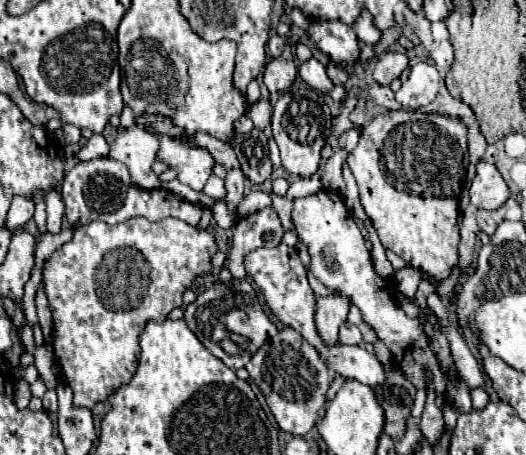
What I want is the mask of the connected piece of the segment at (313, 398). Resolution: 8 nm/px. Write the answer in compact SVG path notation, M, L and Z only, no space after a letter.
M282 328L274 338L264 342L258 352L246 364L246 370L260 392L266 396L266 404L274 414L278 426L294 436L310 432L318 420L318 412L326 404L326 392L330 388L330 372L318 352L302 340L292 328Z

